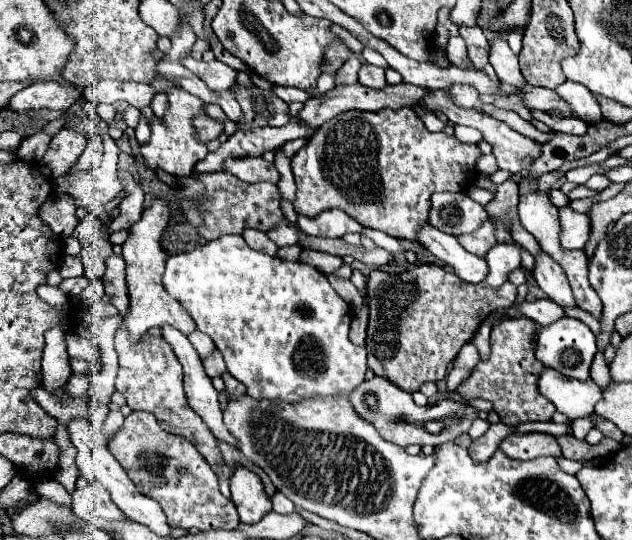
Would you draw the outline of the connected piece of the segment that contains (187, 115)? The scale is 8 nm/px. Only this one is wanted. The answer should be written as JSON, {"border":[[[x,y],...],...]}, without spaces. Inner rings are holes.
{"border":[[[179,86],[167,88],[165,94],[167,94],[165,116],[163,118],[159,118],[159,116],[151,118],[151,138],[147,144],[141,146],[141,154],[143,154],[143,158],[151,170],[163,168],[169,174],[189,176],[193,172],[193,166],[209,154],[207,144],[197,138],[197,130],[193,126],[195,116],[207,114],[205,102],[199,96],[193,96],[191,92],[185,92]]]}

